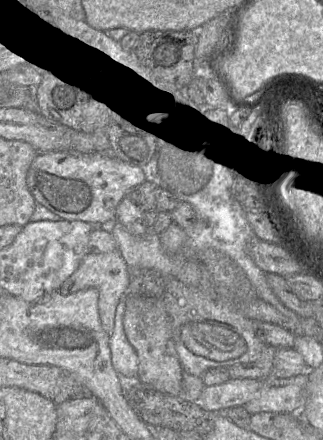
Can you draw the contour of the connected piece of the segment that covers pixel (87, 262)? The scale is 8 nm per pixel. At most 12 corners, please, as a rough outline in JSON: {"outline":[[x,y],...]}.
{"outline":[[118,250],[87,254],[59,287],[99,292],[103,329],[111,334],[129,267]]}

